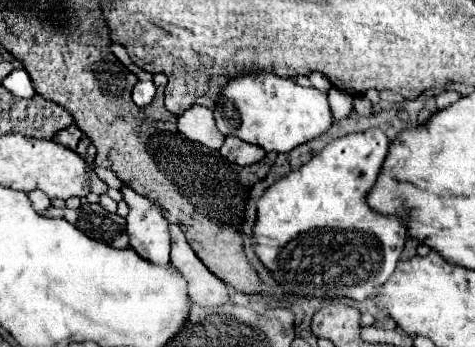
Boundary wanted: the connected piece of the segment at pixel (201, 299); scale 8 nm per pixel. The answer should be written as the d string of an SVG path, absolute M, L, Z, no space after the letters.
M170 225L170 239L172 239L170 263L186 279L190 301L202 307L228 303L228 287L204 267L204 263L188 247L188 241L178 225Z

